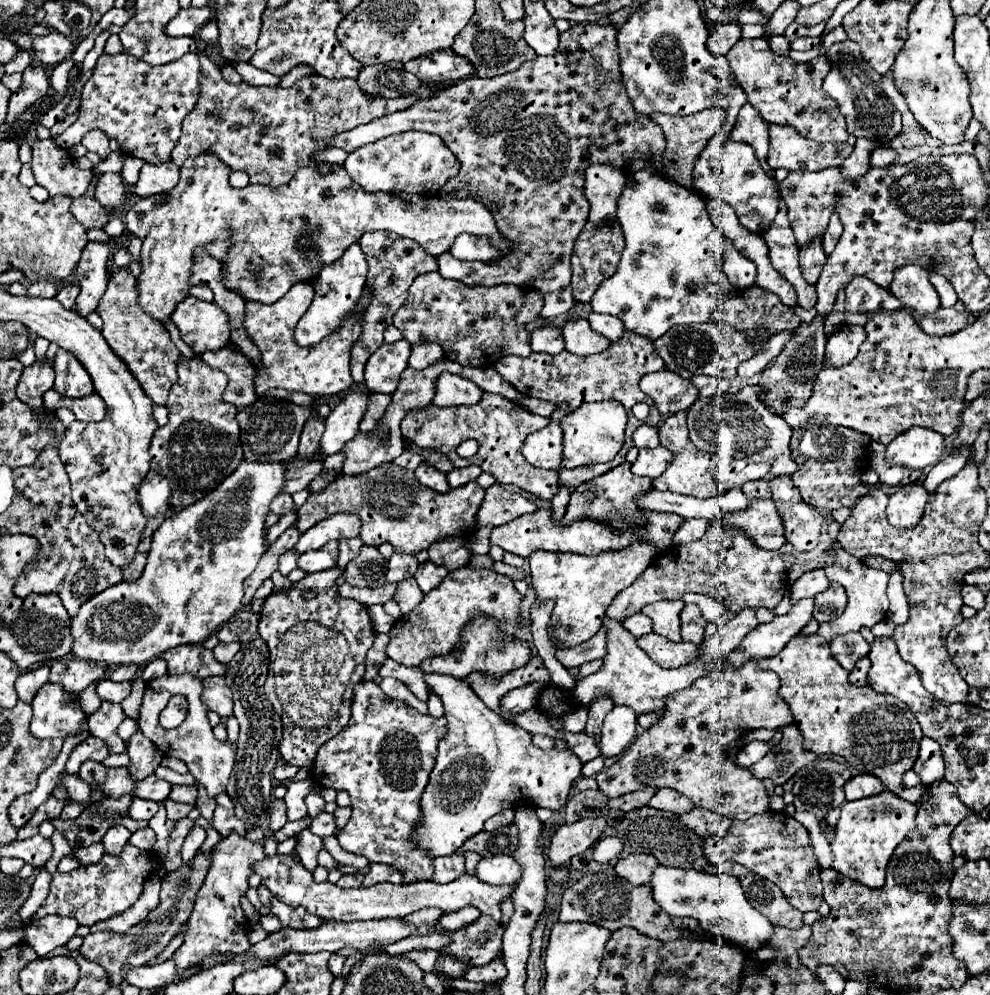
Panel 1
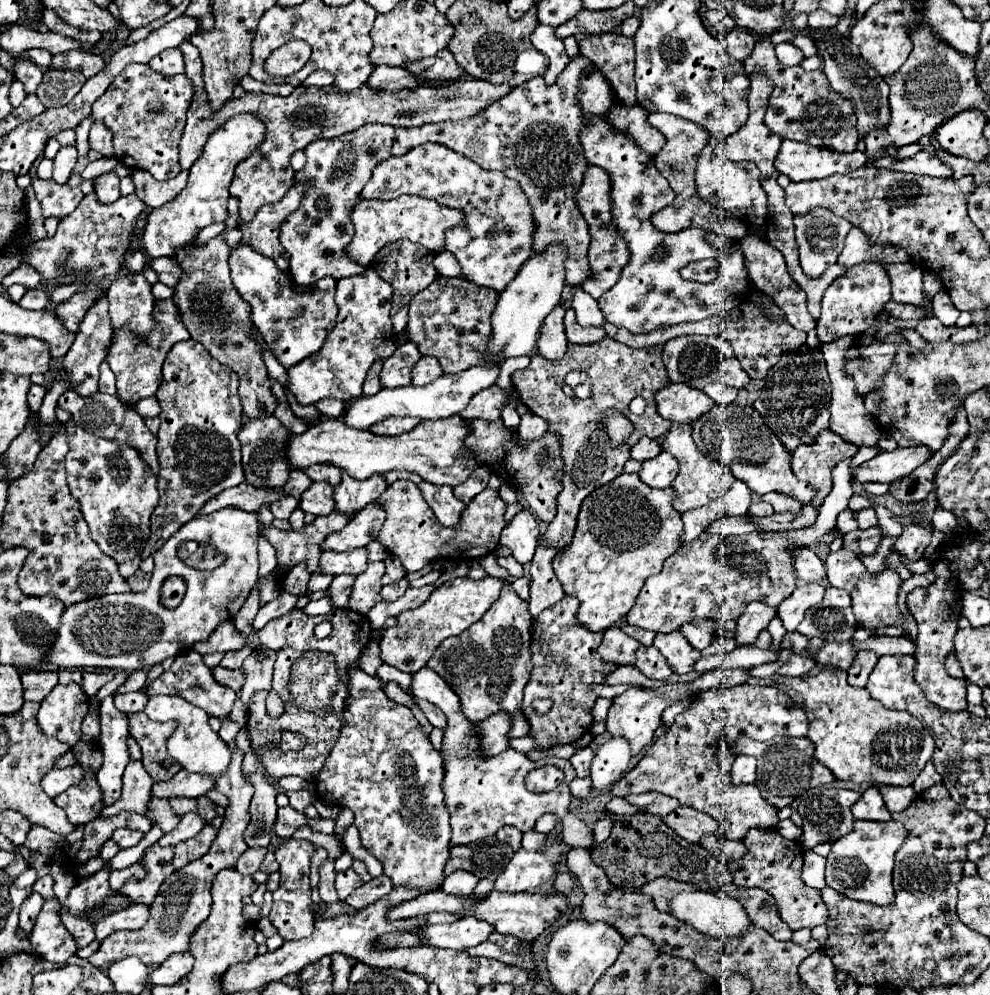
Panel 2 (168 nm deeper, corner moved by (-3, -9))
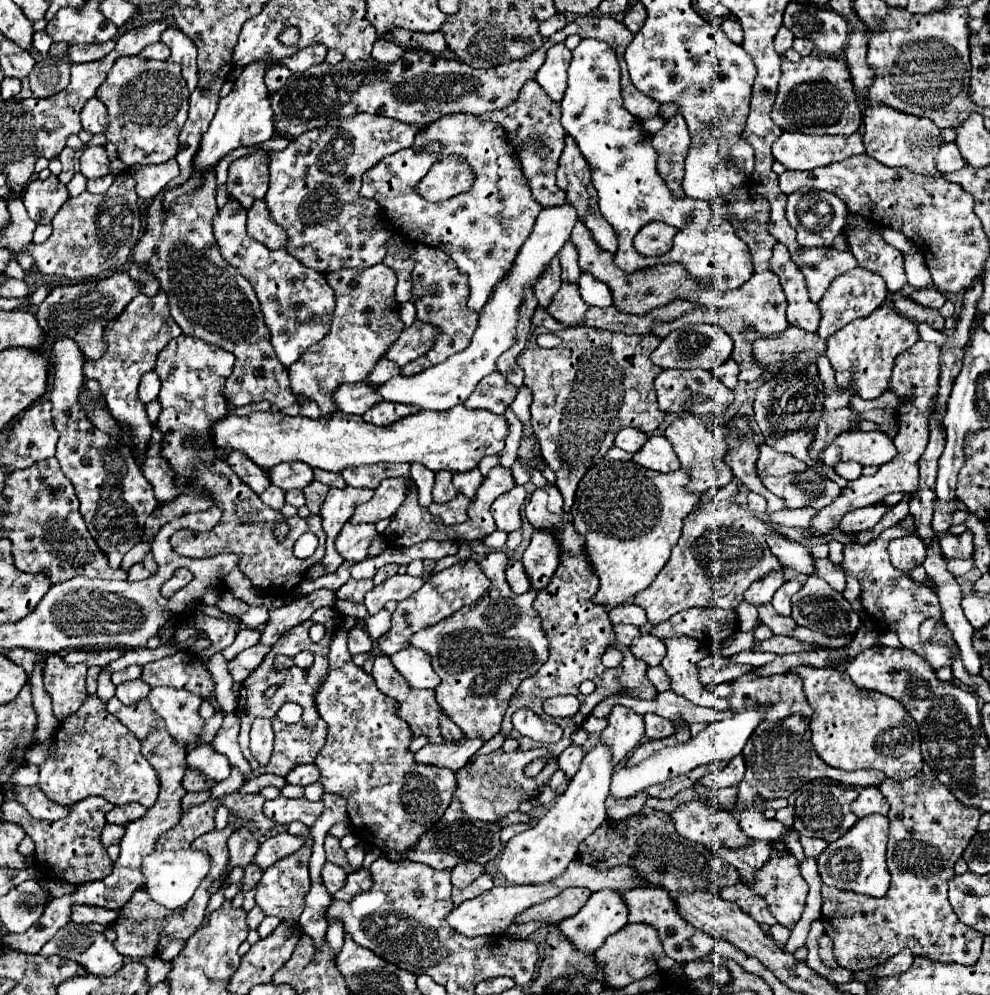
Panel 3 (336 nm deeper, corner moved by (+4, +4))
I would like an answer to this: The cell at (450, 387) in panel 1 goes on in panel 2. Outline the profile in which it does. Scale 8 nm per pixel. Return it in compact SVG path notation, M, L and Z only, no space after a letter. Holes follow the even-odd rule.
M499 386L487 388L487 390L479 392L477 396L473 396L471 404L459 416L465 420L475 420L475 418L497 420L497 418L501 418L501 410L507 402L509 402L509 398L503 388L499 388Z

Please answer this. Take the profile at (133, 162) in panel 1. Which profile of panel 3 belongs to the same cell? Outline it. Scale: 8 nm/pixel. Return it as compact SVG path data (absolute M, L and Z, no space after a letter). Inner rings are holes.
M108 175L108 177L104 177L104 179L90 179L88 185L86 185L86 189L88 189L90 193L104 193L104 191L114 183L114 179L116 179L116 175Z

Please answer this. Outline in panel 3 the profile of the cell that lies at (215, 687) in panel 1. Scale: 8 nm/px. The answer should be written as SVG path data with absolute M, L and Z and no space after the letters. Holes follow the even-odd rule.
M178 651L160 661L144 665L142 681L146 681L150 687L166 685L174 689L188 689L202 699L210 699L214 693L212 673L192 651Z

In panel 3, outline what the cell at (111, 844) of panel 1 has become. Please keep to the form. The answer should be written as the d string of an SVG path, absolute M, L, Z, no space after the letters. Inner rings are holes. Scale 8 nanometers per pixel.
M128 803L128 805L118 805L112 811L106 813L106 821L114 823L114 825L128 825L140 817L144 817L146 809L140 803Z

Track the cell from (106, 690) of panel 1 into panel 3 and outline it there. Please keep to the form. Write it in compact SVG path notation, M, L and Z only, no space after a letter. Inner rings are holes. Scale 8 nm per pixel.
M136 679L136 681L128 681L128 683L122 683L116 687L116 697L124 703L124 705L132 705L140 699L144 699L148 695L150 687L142 681L142 679Z

